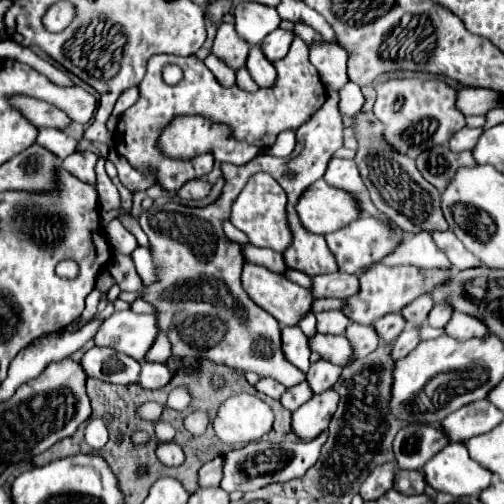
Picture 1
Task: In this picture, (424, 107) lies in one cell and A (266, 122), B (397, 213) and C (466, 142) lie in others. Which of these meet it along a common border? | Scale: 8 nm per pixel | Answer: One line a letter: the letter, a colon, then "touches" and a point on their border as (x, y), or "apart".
A: apart
B: touches (388, 144)
C: touches (455, 133)

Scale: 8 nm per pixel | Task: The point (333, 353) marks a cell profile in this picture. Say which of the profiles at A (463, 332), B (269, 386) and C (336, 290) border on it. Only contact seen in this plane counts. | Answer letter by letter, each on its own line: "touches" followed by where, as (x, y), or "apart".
A: apart
B: apart
C: apart

